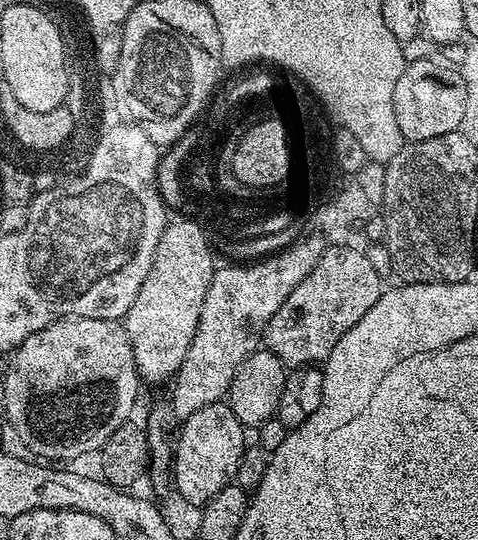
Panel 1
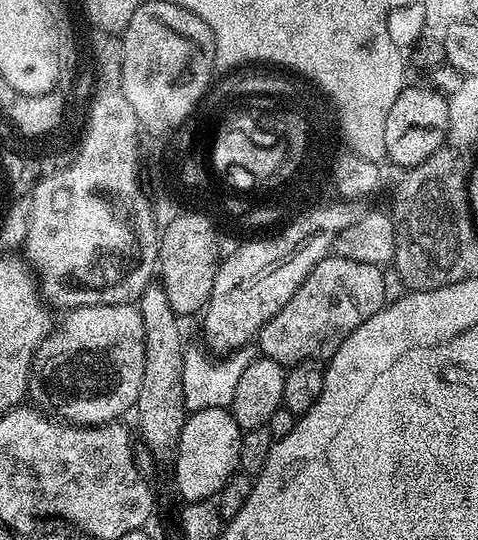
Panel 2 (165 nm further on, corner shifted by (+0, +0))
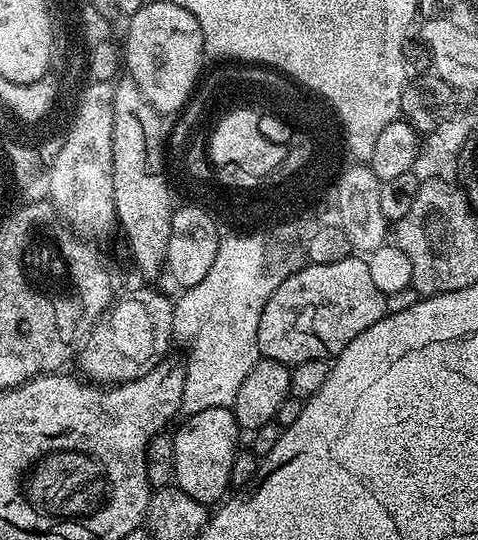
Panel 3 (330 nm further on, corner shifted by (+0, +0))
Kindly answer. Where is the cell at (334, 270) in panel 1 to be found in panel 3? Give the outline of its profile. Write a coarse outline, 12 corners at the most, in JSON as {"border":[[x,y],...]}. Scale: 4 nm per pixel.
{"border":[[367,259],[305,263],[270,294],[263,359],[331,361],[385,314]]}

